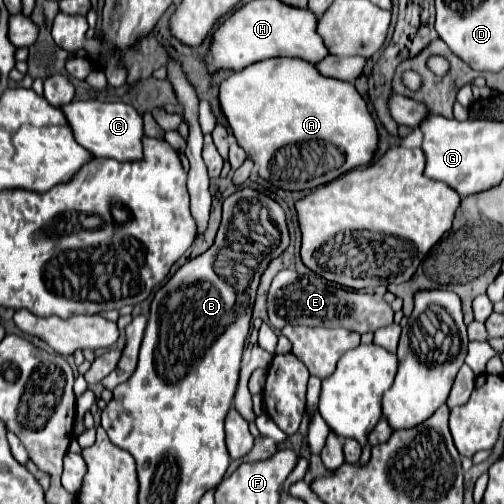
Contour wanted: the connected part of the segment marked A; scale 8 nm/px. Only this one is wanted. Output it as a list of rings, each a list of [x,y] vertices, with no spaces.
[[[276,57],[248,65],[222,81],[218,101],[236,141],[258,167],[258,175],[288,191],[314,189],[350,169],[368,165],[378,145],[376,123],[356,87],[348,81],[320,75],[312,63],[302,59]]]

